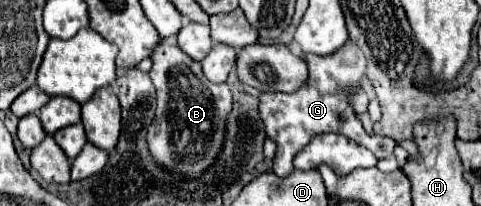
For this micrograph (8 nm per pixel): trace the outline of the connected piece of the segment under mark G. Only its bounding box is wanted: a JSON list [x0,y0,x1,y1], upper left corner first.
[260,41,396,177]

